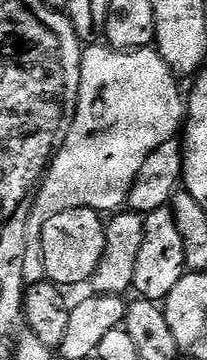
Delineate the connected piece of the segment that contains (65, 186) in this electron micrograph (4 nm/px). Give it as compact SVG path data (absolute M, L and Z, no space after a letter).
M106 43L84 48L75 118L65 130L65 136L43 174L43 180L29 205L31 214L22 226L25 231L23 280L27 285L44 280L41 231L43 225L53 219L53 215L61 215L61 211L70 209L98 209L104 215L122 210L137 179L137 171L141 171L141 163L145 163L145 159L149 159L151 152L161 143L176 140L185 121L185 97L182 92L179 94L178 83L176 74L171 72L163 56L154 48L112 49Z

